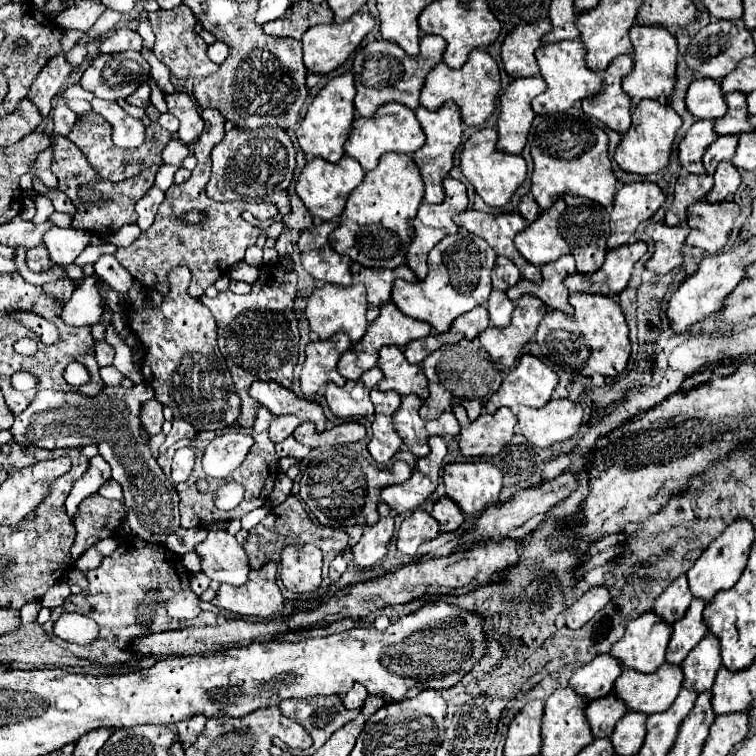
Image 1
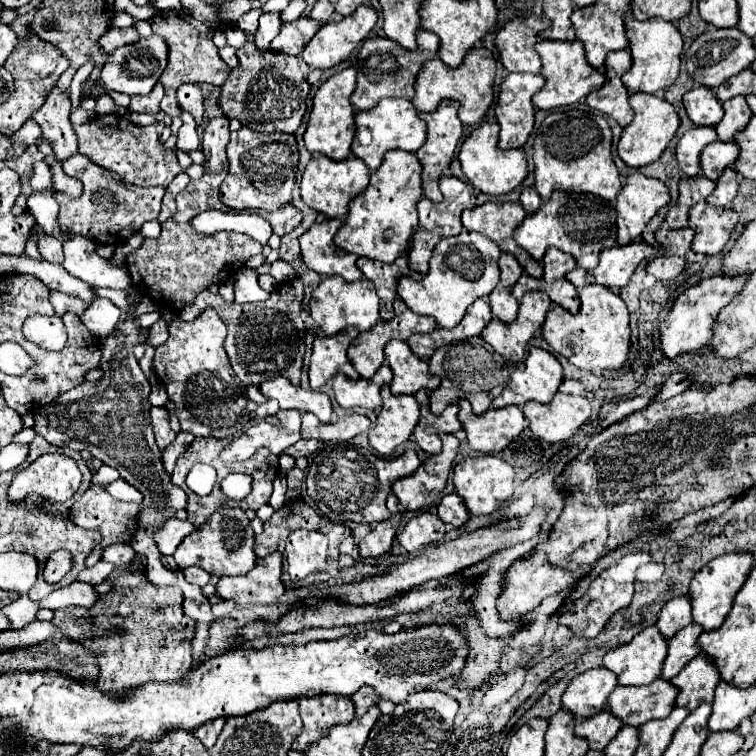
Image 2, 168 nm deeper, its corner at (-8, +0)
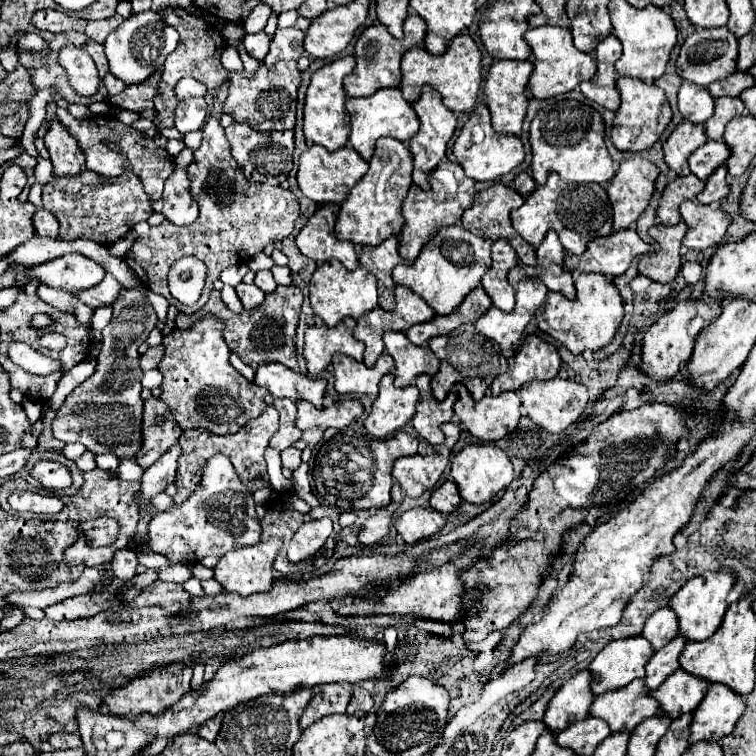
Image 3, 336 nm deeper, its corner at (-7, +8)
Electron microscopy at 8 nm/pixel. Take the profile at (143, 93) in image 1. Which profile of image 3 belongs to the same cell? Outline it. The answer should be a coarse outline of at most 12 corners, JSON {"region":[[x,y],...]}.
{"region":[[157,77],[141,85],[129,85],[119,95],[105,99],[127,111],[153,109]]}

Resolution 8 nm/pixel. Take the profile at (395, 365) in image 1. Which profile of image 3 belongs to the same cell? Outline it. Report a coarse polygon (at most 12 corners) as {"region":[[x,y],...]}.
{"region":[[387,331],[385,351],[395,359],[395,387],[419,375],[433,377],[439,359],[411,345],[405,333]]}

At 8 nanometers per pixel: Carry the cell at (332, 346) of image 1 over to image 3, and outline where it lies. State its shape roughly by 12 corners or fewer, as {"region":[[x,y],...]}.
{"region":[[355,319],[305,331],[305,359],[317,377],[335,353],[363,359]]}

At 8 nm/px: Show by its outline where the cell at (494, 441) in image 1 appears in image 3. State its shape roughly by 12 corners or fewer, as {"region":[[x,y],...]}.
{"region":[[457,385],[455,415],[481,441],[499,441],[521,419],[515,391],[473,401]]}

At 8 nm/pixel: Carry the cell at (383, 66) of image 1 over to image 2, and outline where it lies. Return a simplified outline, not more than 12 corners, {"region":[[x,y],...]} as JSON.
{"region":[[436,33],[408,51],[370,37],[358,51],[350,99],[368,111],[382,97],[412,99],[416,73],[436,57]]}

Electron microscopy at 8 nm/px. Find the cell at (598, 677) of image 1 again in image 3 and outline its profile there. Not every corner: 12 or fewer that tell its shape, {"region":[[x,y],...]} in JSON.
{"region":[[583,669],[551,699],[543,717],[559,733],[587,719],[595,695]]}

